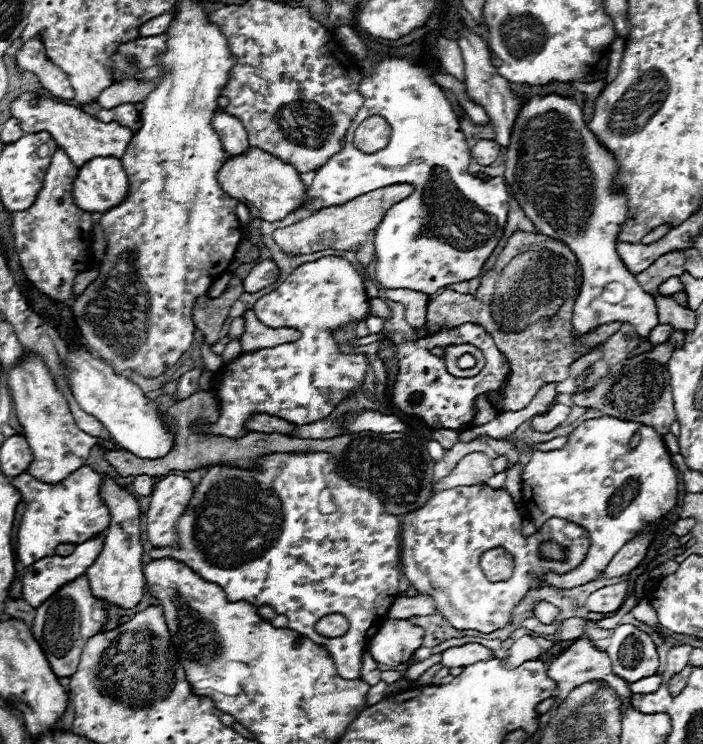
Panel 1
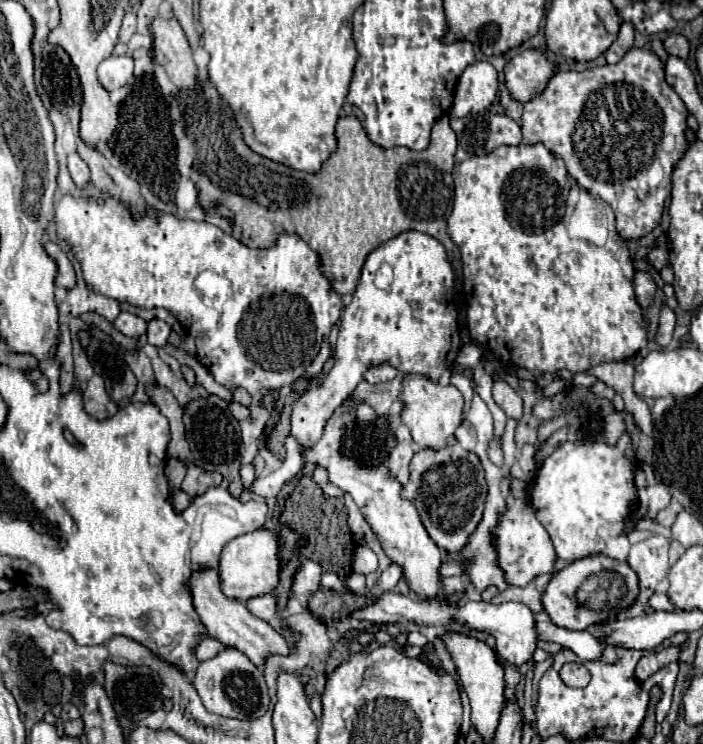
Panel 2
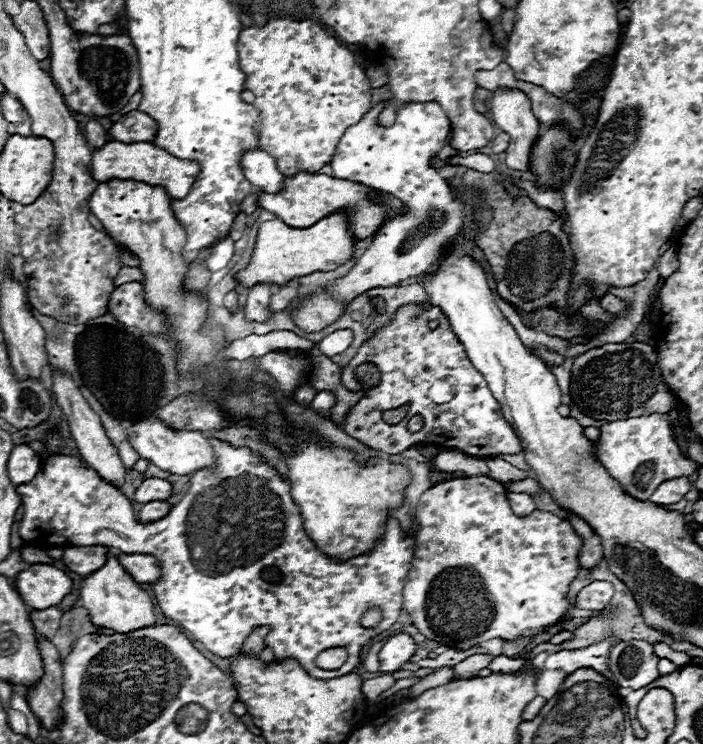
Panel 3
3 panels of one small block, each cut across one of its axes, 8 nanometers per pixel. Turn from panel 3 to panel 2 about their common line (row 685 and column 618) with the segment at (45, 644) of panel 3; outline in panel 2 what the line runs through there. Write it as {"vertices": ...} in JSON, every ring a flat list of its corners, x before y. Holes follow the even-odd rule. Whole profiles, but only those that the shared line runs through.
{"vertices":[[622,22,622,28,620,28,620,34,618,34,618,38,616,38,616,42,608,48,608,54,604,54,604,56,608,56,606,60,608,60,608,64,616,64,616,62,620,62,622,58,624,58,624,54,632,48,632,44,634,44,634,26,632,26,632,22]]}

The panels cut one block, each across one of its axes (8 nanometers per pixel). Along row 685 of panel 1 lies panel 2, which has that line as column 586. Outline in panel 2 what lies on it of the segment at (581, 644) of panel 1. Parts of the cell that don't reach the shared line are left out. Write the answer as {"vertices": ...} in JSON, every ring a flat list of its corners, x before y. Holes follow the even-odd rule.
{"vertices":[[596,554,596,556,586,556,586,558,580,558,580,560,574,560,570,562,566,568,562,568,560,572,554,574,554,578,550,580,550,584,546,586,544,594,542,594,542,606,544,610,548,612,550,620,560,626,560,628,566,628,566,630,584,630,584,622,588,622,588,608,580,606,578,600,576,600,576,592,578,588,590,578,590,576,596,576,600,572,614,572,618,574,622,580,624,580,624,586,628,588,626,596,621,600,620,606,629,607,633,604,636,596,638,596,638,577,634,574,634,570,626,564,626,562,618,562,618,560,612,560,604,554]]}

